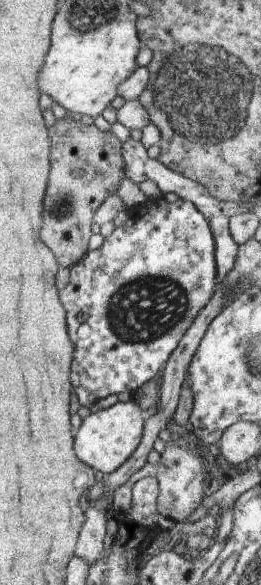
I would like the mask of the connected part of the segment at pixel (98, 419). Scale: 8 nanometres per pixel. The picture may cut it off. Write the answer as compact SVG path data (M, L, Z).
M118 402L111 408L100 410L84 418L74 438L74 448L78 458L88 464L94 471L100 471L105 476L121 468L138 451L142 443L146 418L144 410L136 402Z

